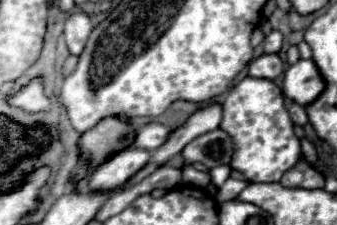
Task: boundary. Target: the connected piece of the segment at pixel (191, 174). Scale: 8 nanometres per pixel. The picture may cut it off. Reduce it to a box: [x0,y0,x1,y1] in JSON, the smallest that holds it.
[183,165,211,188]

